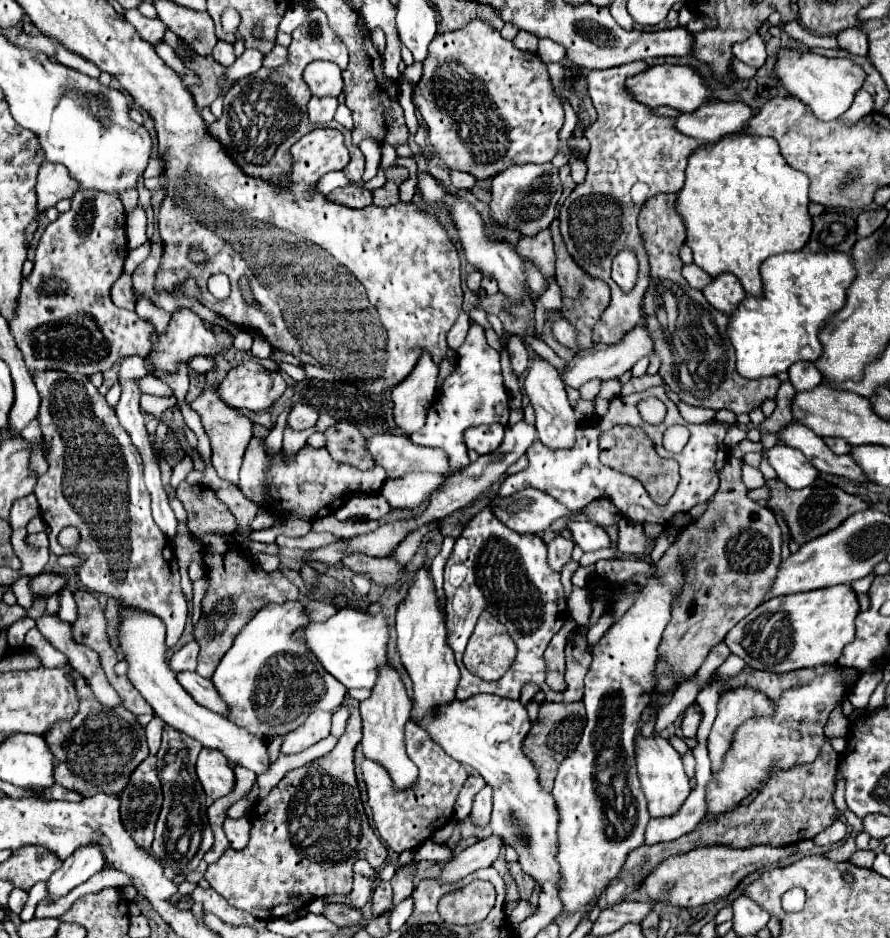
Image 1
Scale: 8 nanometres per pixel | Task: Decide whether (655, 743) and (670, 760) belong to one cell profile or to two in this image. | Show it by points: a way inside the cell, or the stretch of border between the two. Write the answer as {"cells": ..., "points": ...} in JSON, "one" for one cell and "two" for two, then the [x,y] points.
{"cells":"one","points":[[665,749]]}

